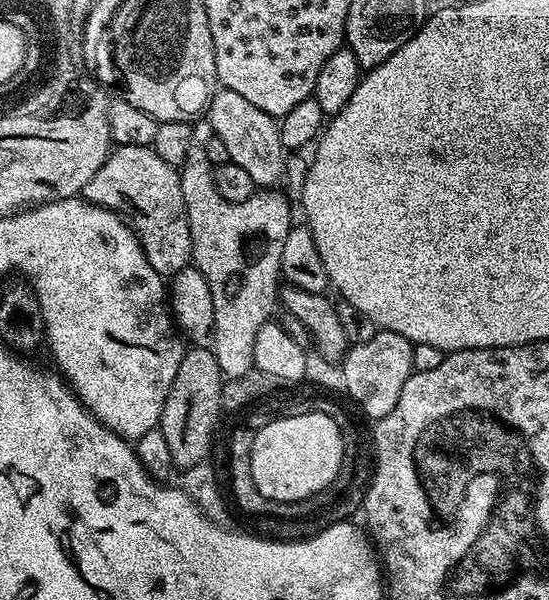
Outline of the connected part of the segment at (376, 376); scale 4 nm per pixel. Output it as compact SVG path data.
M376 330L369 342L352 344L341 361L343 371L347 374L347 384L351 390L351 398L358 411L363 411L371 419L378 422L397 406L397 398L401 398L401 390L413 371L413 345L401 334L386 330Z

